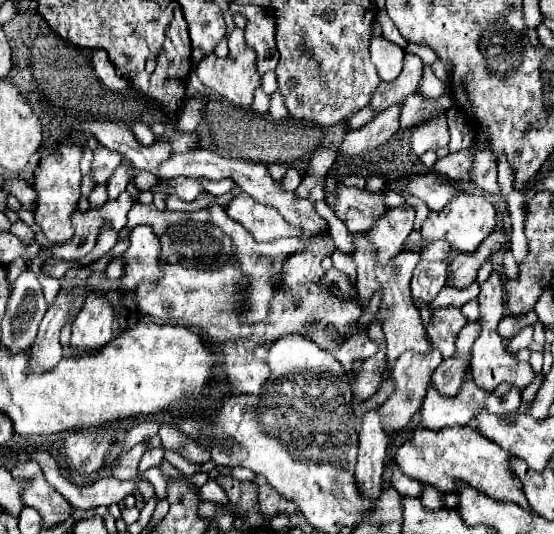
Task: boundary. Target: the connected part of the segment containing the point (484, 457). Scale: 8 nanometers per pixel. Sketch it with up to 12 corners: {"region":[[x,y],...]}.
{"region":[[471,427],[417,429],[405,475],[531,509],[511,455]]}

